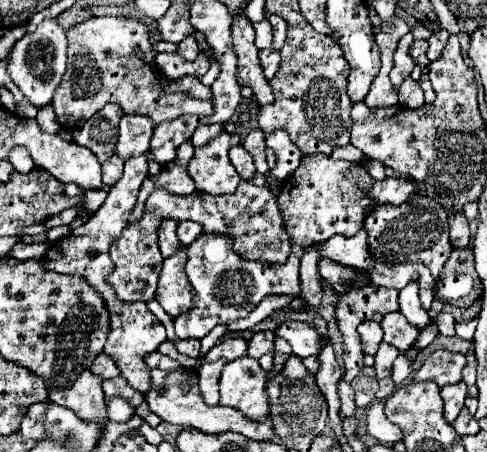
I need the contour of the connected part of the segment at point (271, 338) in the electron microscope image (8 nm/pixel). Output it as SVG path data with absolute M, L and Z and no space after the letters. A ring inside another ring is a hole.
M259 331L252 337L251 342L248 342L249 350L247 354L251 358L261 358L263 354L275 352L275 334L272 331Z

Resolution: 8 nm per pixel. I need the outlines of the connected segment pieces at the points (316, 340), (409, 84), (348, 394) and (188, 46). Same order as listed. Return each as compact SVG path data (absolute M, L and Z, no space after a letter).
M285 322L283 326L279 326L275 330L275 334L279 338L285 338L291 348L293 354L305 358L305 356L317 356L321 352L321 336L315 332L315 328L311 328L309 324L303 322Z
M411 76L405 78L403 84L399 86L399 104L407 106L407 108L419 108L425 104L423 90Z
M339 382L339 396L341 396L341 414L345 418L355 418L357 406L355 406L355 394L353 388L347 382Z
M189 36L187 40L183 40L179 44L179 54L185 58L185 60L195 60L197 54L199 54L199 44L195 40L195 36Z

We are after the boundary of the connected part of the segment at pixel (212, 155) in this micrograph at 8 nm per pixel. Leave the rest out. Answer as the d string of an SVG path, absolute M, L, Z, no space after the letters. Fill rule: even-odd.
M221 132L215 138L211 138L203 148L195 148L195 156L189 162L187 172L193 178L199 192L221 196L233 194L237 190L241 178L229 160L229 150L239 144L239 134Z

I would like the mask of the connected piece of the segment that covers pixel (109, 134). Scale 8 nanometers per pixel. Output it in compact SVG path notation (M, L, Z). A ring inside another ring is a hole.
M107 104L101 112L91 116L79 130L73 132L73 142L89 148L101 162L105 162L115 154L121 116L123 110L117 104Z

